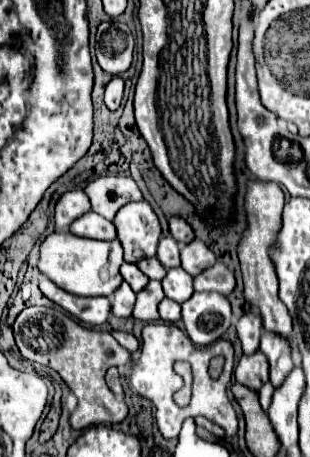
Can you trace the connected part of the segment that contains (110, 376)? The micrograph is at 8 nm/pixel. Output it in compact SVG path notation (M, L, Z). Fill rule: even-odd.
M110 367L110 369L107 370L106 382L116 397L124 397L124 390L120 381L119 371L116 369L116 367Z

